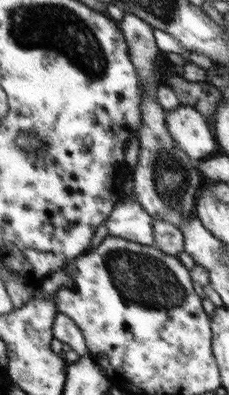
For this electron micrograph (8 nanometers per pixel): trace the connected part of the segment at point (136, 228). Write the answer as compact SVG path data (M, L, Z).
M125 196L115 204L104 223L112 236L140 245L156 246L152 221L153 218L136 199Z

